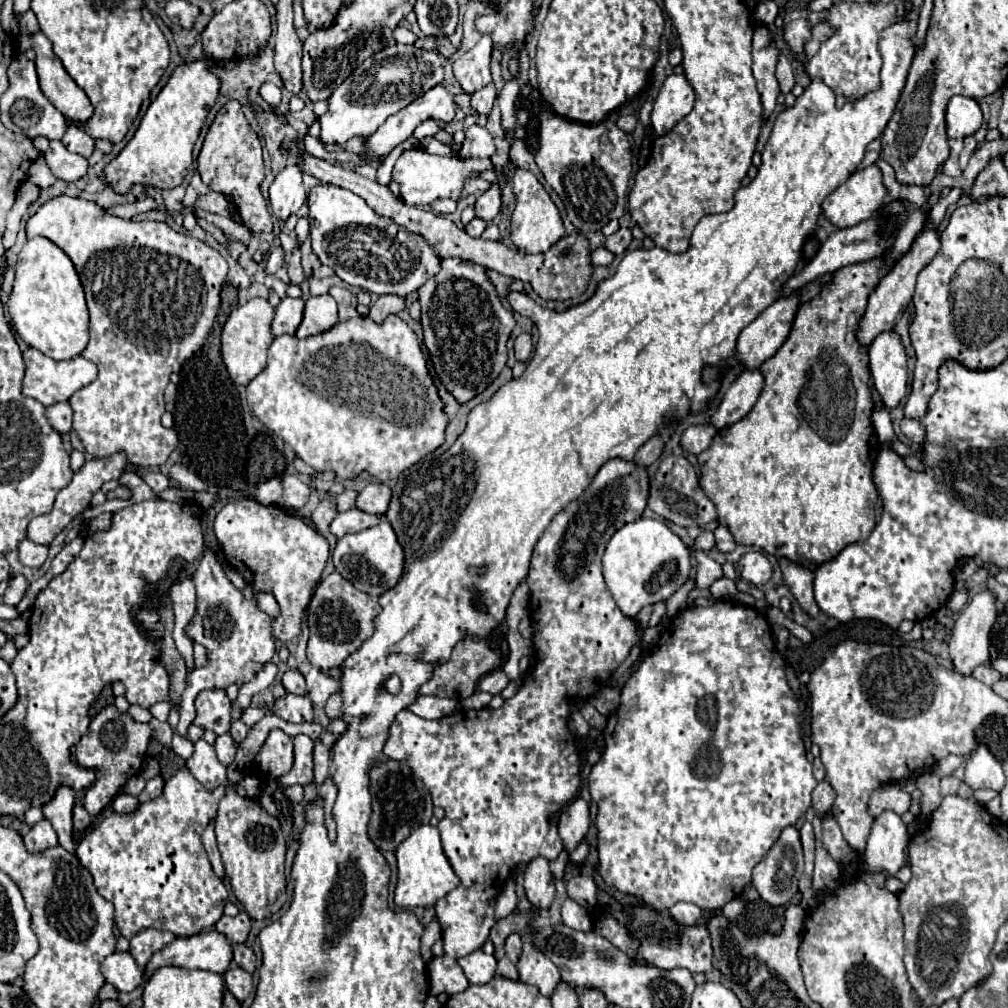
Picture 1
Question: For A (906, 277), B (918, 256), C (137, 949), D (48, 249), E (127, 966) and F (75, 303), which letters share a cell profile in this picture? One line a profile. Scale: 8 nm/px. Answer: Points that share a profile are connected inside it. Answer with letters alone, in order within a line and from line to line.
A B
C
D F
E

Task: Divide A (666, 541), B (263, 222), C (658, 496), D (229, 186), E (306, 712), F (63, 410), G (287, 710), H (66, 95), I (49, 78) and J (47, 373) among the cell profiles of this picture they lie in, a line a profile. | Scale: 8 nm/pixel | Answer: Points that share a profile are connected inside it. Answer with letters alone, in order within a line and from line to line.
A
B D
C
E G
F
H I
J

